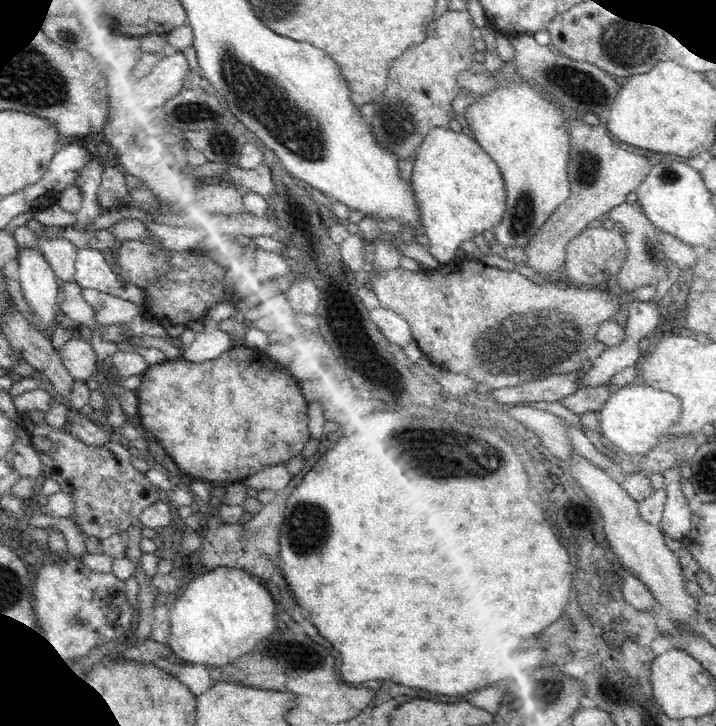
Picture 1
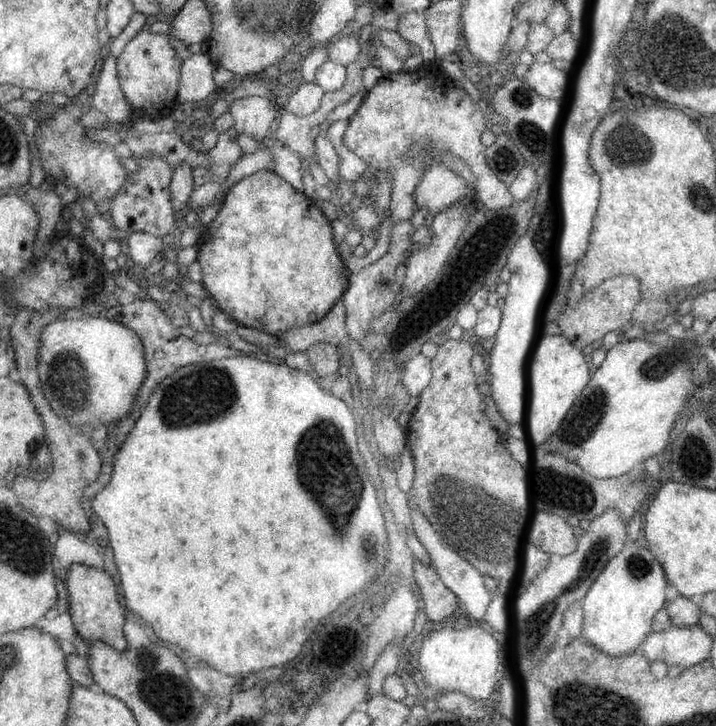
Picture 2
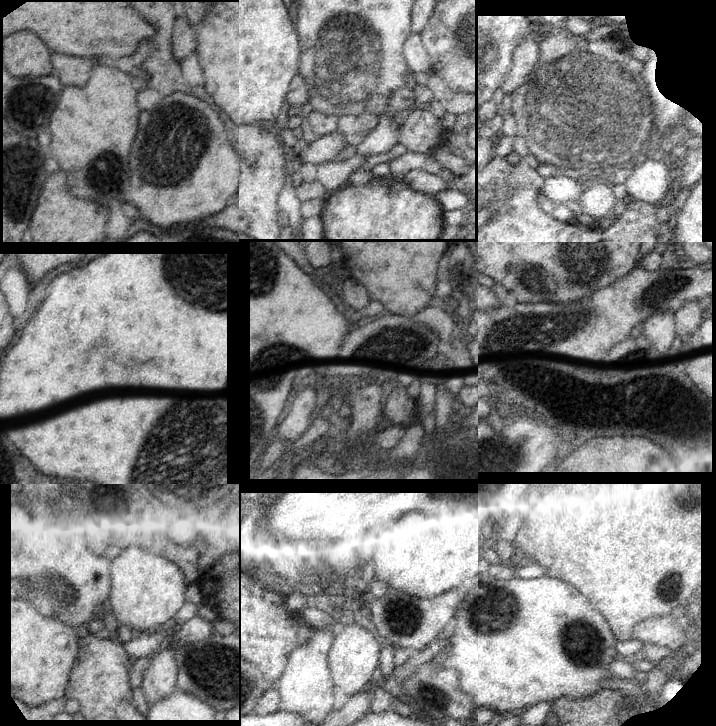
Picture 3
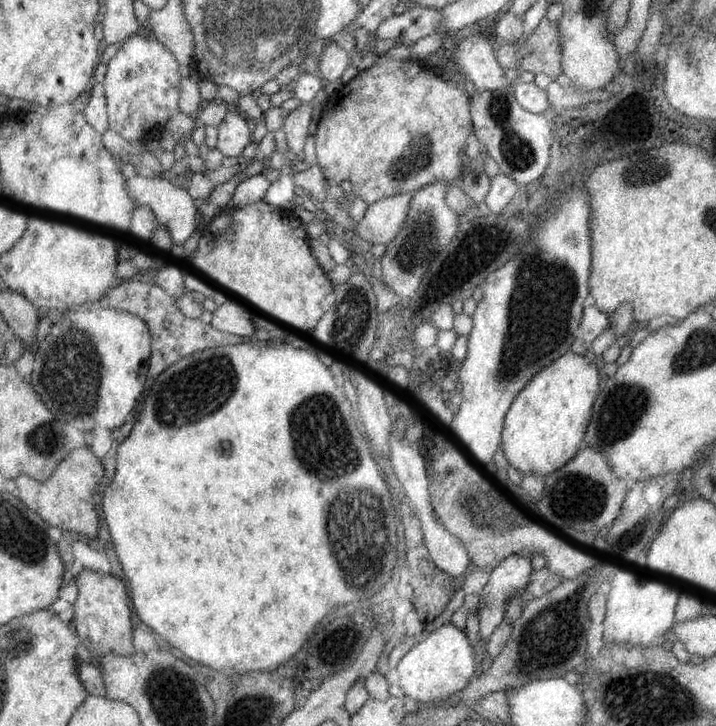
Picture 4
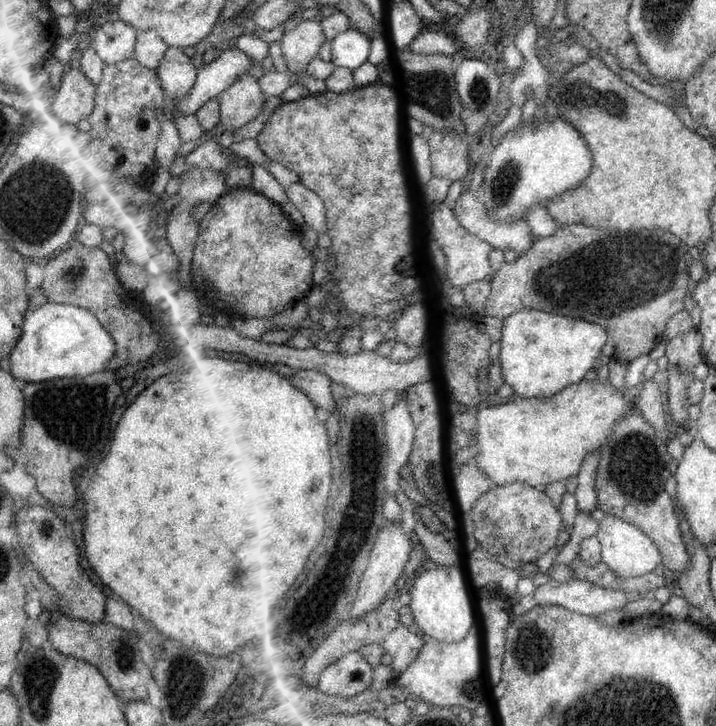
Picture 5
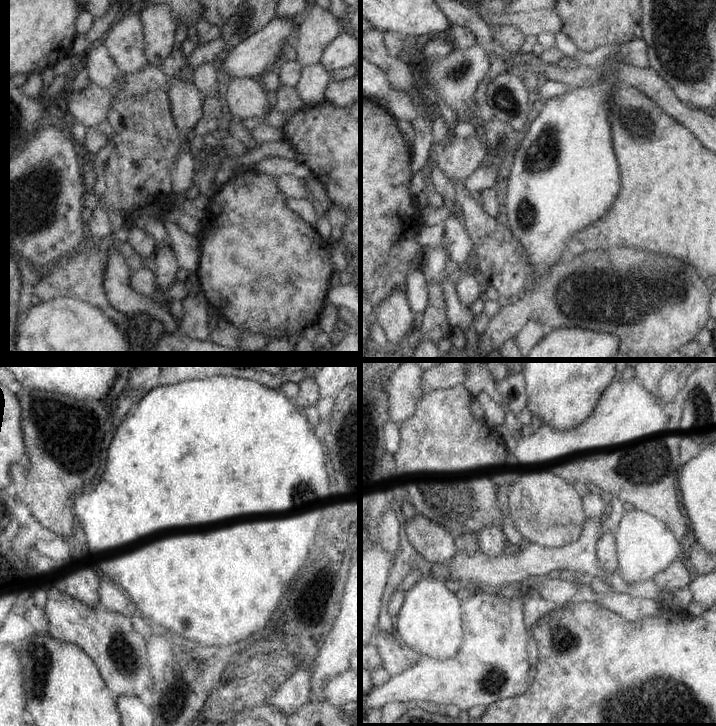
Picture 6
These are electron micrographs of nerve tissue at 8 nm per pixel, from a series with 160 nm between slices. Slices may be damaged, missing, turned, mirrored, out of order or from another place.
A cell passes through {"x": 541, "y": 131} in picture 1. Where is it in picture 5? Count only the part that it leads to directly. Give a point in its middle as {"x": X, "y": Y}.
{"x": 535, "y": 441}

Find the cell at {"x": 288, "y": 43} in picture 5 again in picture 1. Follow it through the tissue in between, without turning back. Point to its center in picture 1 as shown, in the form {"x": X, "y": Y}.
{"x": 61, "y": 253}

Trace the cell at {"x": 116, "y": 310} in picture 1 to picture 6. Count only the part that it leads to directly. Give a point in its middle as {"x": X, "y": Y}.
{"x": 313, "y": 79}

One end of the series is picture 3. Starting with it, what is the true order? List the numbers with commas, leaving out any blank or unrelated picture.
3, 4, 2, 1, 6, 5

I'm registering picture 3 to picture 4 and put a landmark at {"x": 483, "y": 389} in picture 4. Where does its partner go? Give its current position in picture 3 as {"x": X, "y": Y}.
{"x": 429, "y": 461}

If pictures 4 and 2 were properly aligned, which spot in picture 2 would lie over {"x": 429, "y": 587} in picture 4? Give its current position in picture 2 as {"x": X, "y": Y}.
{"x": 442, "y": 599}

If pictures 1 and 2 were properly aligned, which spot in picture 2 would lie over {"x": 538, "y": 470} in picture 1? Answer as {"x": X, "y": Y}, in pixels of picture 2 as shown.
{"x": 356, "y": 580}

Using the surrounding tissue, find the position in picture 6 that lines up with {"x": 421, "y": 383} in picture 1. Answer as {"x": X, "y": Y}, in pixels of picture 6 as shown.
{"x": 374, "y": 451}

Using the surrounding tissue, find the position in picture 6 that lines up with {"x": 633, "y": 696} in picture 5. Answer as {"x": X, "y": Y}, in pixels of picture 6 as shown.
{"x": 646, "y": 686}

